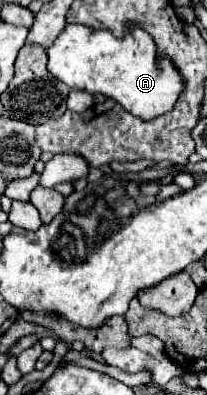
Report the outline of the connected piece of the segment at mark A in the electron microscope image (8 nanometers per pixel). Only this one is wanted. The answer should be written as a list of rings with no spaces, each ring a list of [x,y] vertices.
[[[67,25],[47,49],[47,69],[71,89],[103,93],[123,105],[125,111],[141,119],[153,119],[173,109],[183,91],[177,69],[167,59],[157,59],[153,39],[139,27],[121,41],[111,31],[97,31],[85,25]]]

